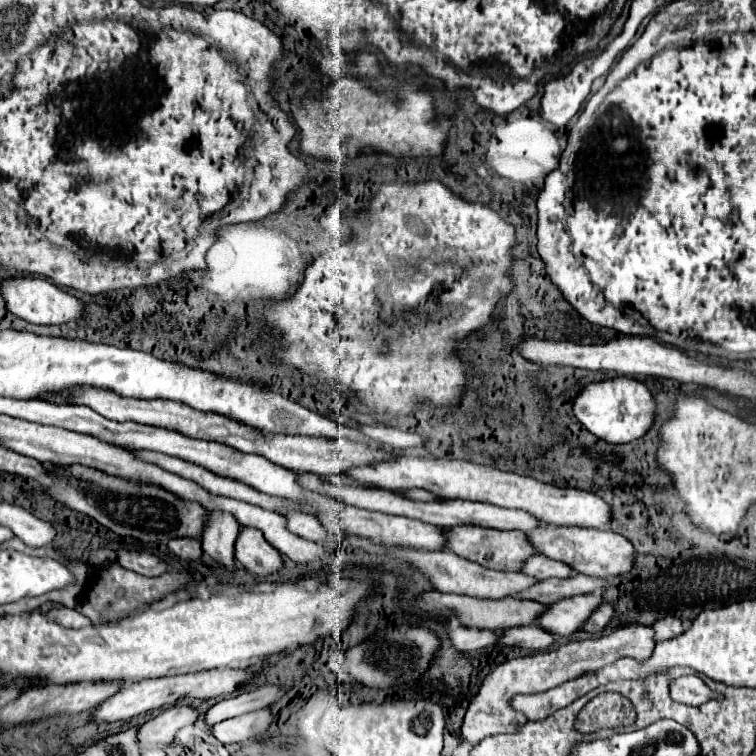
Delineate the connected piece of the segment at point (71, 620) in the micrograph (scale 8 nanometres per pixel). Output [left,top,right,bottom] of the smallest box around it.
[46,608,88,628]

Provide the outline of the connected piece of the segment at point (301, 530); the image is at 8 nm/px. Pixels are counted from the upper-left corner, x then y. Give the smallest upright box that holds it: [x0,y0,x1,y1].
[286,512,328,542]

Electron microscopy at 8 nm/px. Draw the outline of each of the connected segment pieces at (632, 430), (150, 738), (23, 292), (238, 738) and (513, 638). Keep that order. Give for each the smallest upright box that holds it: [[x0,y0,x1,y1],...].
[[574,376,654,444],[138,706,198,746],[2,278,84,324],[214,708,274,744],[498,624,552,650]]

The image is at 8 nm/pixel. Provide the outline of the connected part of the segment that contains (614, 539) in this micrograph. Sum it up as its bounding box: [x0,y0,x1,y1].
[528,524,634,578]

